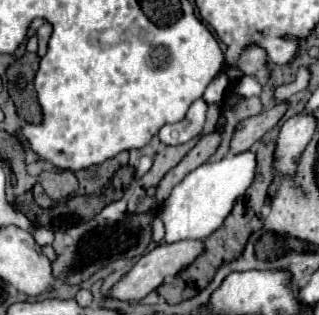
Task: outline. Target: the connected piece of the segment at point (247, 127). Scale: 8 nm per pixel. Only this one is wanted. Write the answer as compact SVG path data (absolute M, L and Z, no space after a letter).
M277 104L271 110L263 110L253 118L241 120L237 124L235 132L233 132L233 138L231 138L231 144L229 144L229 152L231 154L247 152L255 142L261 140L261 136L265 132L269 132L281 120L281 116L285 114L285 108L287 108L287 104Z

